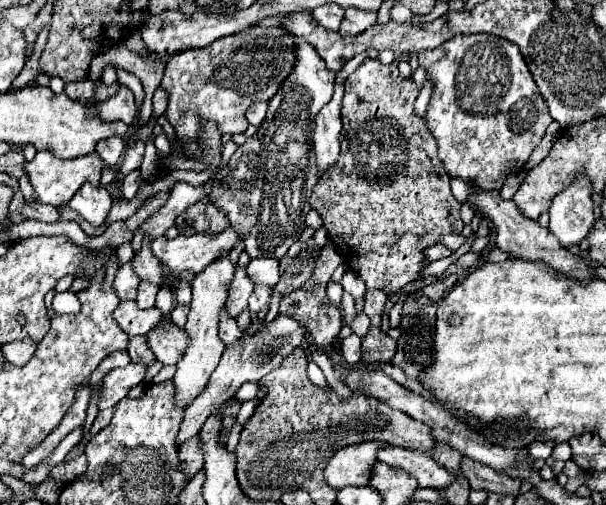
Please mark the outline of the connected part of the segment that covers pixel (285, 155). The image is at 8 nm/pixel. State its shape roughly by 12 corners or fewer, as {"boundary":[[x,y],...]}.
{"boundary":[[296,64],[258,132],[206,184],[176,182],[142,224],[162,236],[208,198],[250,258],[300,240],[318,184],[314,116],[334,72]]}

